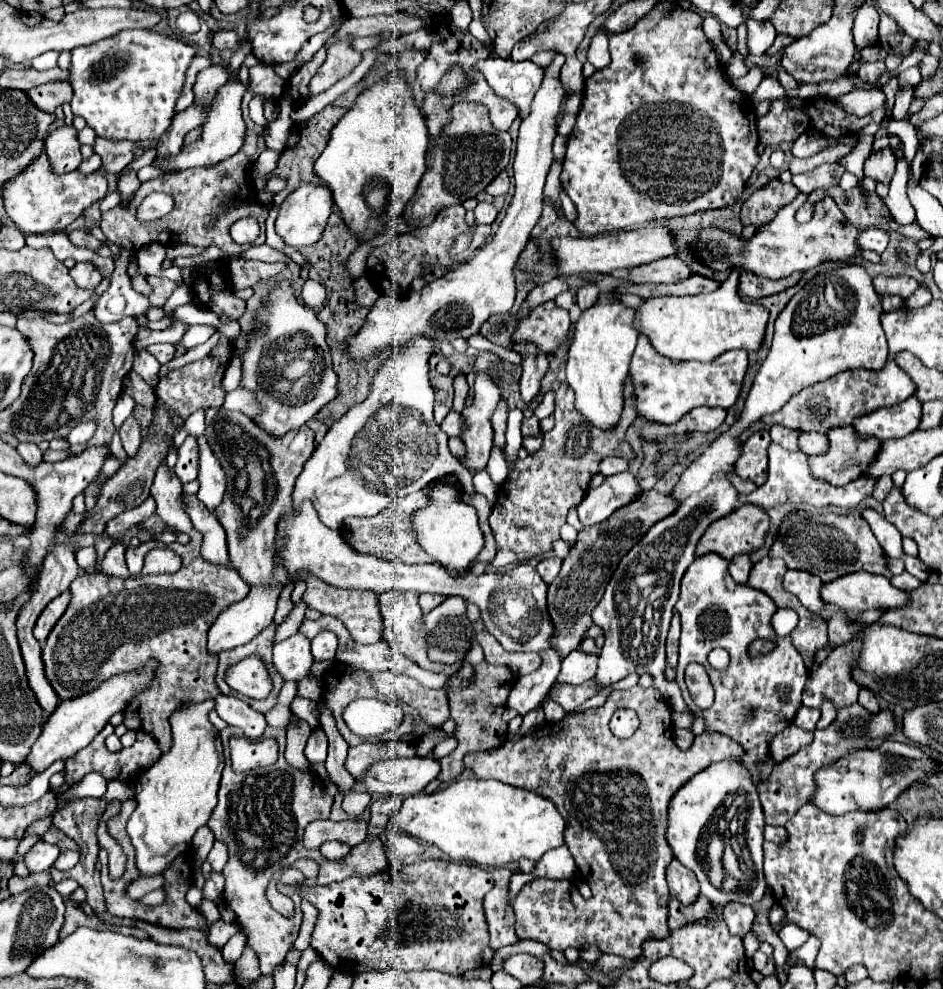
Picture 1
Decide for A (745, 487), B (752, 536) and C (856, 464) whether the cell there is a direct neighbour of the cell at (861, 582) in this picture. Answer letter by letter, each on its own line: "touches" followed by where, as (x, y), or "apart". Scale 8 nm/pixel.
A: apart
B: apart
C: apart

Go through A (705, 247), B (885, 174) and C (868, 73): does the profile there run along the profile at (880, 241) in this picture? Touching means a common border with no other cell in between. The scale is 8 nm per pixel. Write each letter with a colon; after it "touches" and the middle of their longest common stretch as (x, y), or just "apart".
A: touches (865, 249)
B: apart
C: apart

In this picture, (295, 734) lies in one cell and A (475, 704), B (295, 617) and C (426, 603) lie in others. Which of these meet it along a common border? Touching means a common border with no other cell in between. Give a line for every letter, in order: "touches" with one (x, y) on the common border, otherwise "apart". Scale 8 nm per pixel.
A: apart
B: apart
C: apart

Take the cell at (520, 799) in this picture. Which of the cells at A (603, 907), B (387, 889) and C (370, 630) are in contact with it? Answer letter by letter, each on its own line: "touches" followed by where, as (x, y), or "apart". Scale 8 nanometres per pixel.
A: touches (536, 792)
B: touches (466, 862)
C: apart

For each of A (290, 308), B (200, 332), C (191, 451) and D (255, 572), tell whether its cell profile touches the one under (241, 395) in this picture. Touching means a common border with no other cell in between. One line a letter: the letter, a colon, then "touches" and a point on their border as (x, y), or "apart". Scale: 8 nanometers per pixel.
A: touches (256, 400)
B: apart
C: apart
D: touches (240, 412)

